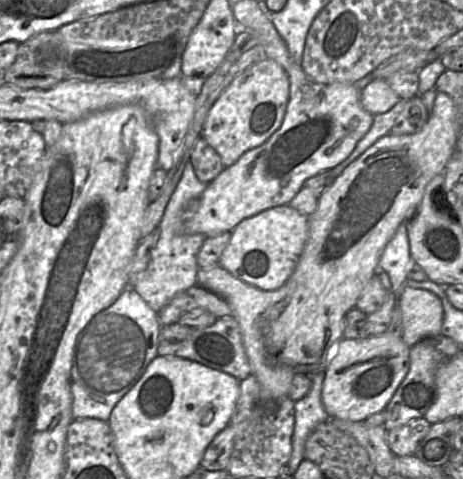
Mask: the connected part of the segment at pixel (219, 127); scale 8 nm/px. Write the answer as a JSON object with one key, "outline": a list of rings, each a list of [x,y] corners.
{"outline":[[[265,58],[237,75],[211,106],[204,121],[201,136],[219,154],[224,168],[233,165],[245,152],[266,142],[281,126],[289,100],[289,77],[275,60]]]}

